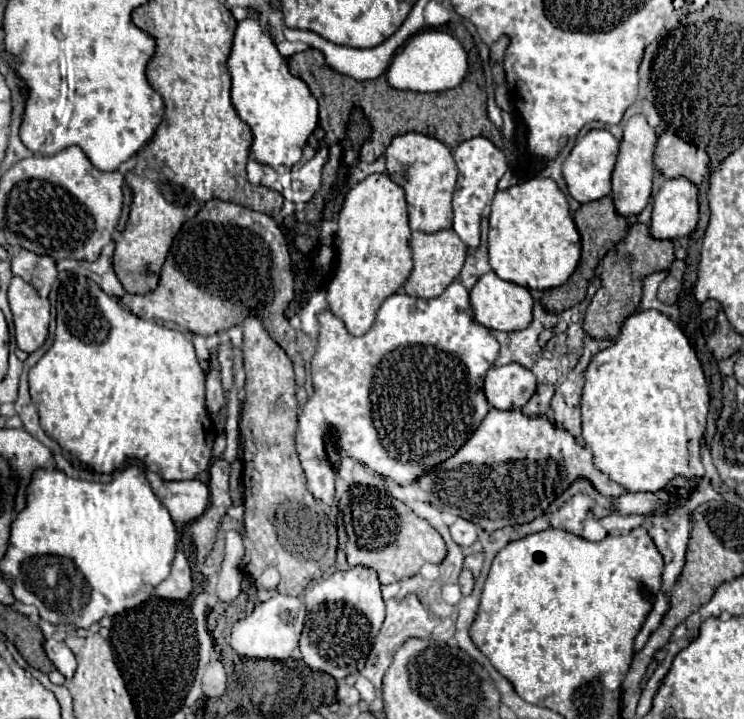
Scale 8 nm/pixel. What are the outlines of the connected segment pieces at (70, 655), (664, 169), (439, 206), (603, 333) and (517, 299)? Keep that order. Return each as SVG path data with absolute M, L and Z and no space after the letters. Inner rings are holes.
M48 638L46 644L44 644L44 650L48 654L48 658L54 662L56 670L62 672L68 680L74 676L74 670L76 670L76 658L74 658L74 652L64 644L64 642L58 642L54 638Z
M670 130L658 138L654 160L656 160L656 168L666 178L686 176L694 184L700 184L704 180L704 176L708 174L708 162L710 162L706 150L700 150L680 140Z
M408 132L408 134L396 136L386 148L384 156L388 162L386 166L412 166L412 180L394 176L394 180L406 192L410 228L422 230L422 232L436 232L442 228L450 228L452 226L452 192L454 192L456 176L458 176L458 168L450 148L436 138L430 138L418 132Z
M632 224L628 230L628 236L620 240L614 246L614 252L610 250L600 268L602 288L594 294L586 318L584 318L584 330L598 340L614 340L620 334L620 328L628 316L632 316L640 308L642 300L642 280L644 276L666 270L674 262L674 244L672 240L656 240L650 236L650 230L646 224Z
M494 272L484 274L476 286L470 292L470 302L472 310L476 314L476 320L490 328L490 330L502 330L502 332L514 332L514 330L524 330L532 322L532 310L534 310L534 298L528 288L518 286L514 282L506 282L498 278Z

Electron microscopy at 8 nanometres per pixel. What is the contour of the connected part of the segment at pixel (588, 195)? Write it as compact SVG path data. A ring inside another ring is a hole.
M602 128L590 130L586 136L578 138L576 146L572 148L562 168L570 196L580 204L586 204L610 194L610 178L616 164L616 156L618 156L618 140L608 130Z

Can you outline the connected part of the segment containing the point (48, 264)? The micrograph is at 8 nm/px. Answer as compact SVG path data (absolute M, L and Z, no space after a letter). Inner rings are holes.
M24 248L12 258L12 274L26 278L26 282L30 282L38 294L42 294L42 298L48 296L58 276L56 262L50 256L38 256Z

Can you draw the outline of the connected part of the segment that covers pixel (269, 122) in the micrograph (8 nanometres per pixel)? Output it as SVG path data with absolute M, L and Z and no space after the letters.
M248 16L244 22L238 22L234 44L232 44L232 54L228 60L228 70L232 76L232 104L238 116L252 128L252 134L254 134L252 152L254 152L256 162L268 164L272 168L294 166L302 158L302 150L308 142L308 136L318 126L318 102L312 96L306 82L290 74L284 56L276 50L274 40L270 38L270 34L266 32L264 24L258 18Z

